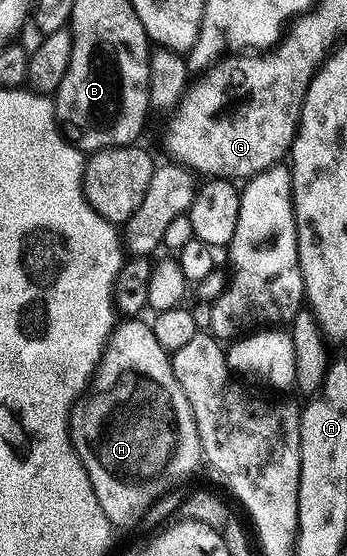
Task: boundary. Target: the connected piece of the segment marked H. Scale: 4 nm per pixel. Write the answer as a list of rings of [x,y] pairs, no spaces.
[[[129,317],[121,321],[125,323],[118,322],[114,326],[113,333],[109,336],[105,354],[101,356],[101,363],[94,371],[85,394],[74,403],[73,412],[69,414],[69,436],[73,442],[75,453],[79,457],[79,461],[83,461],[83,465],[91,477],[91,485],[95,489],[95,497],[99,497],[99,505],[103,509],[103,513],[108,517],[110,524],[117,529],[135,526],[152,509],[153,503],[159,502],[164,495],[171,494],[176,487],[183,486],[196,473],[197,466],[202,466],[203,463],[201,442],[195,425],[195,417],[191,413],[187,393],[183,393],[183,389],[173,372],[170,352],[165,351],[163,346],[159,345],[159,341],[155,339],[152,326],[148,322],[140,323],[141,321],[140,318]]]

